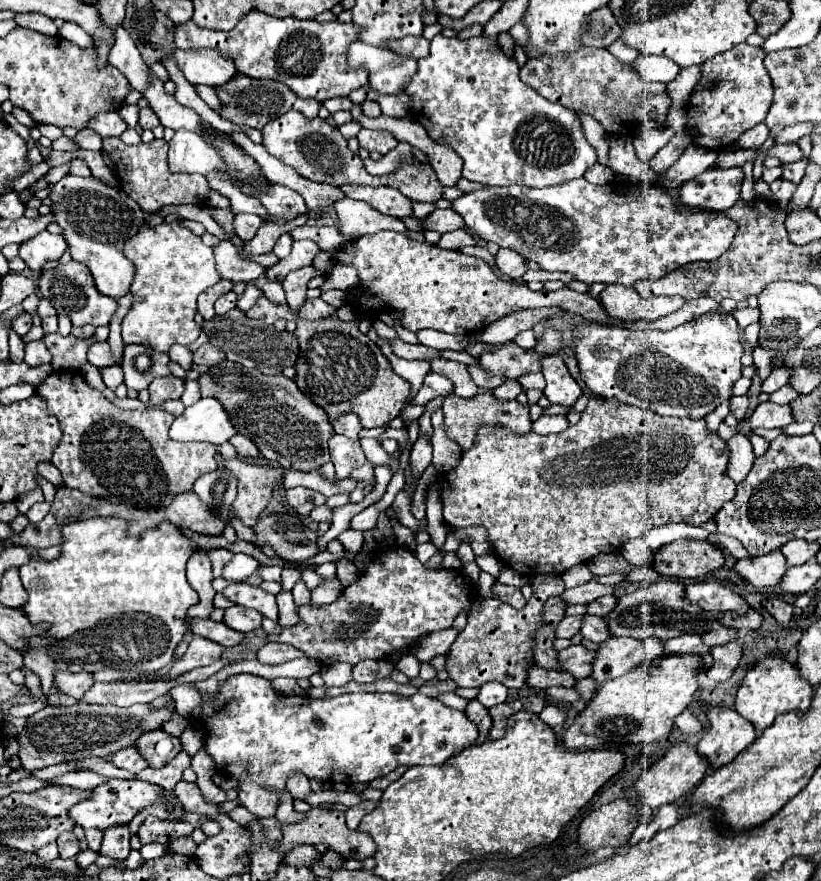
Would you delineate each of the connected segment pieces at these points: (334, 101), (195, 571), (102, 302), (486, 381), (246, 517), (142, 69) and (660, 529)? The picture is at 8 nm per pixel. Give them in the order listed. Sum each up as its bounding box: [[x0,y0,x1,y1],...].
[[323,98,351,116],[187,550,215,620],[39,262,119,326],[469,364,507,392],[223,457,281,526],[109,26,149,92],[645,524,709,552]]

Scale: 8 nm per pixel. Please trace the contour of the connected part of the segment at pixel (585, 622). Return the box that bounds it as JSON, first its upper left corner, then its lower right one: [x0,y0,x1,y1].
[581,614,609,644]

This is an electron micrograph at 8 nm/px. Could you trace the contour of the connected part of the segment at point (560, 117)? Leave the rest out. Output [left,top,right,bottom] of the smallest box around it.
[405,34,597,188]

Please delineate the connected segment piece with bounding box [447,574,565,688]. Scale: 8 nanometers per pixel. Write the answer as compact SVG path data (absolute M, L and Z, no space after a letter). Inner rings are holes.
M535 576L533 578L533 596L521 610L499 602L495 598L479 598L473 602L467 618L467 626L459 634L451 654L447 654L447 672L457 686L477 688L483 682L501 682L507 688L521 688L527 678L527 670L533 666L531 650L533 640L529 638L541 622L541 608L551 596L559 596L565 586L561 576ZM505 646L507 648L501 648Z

